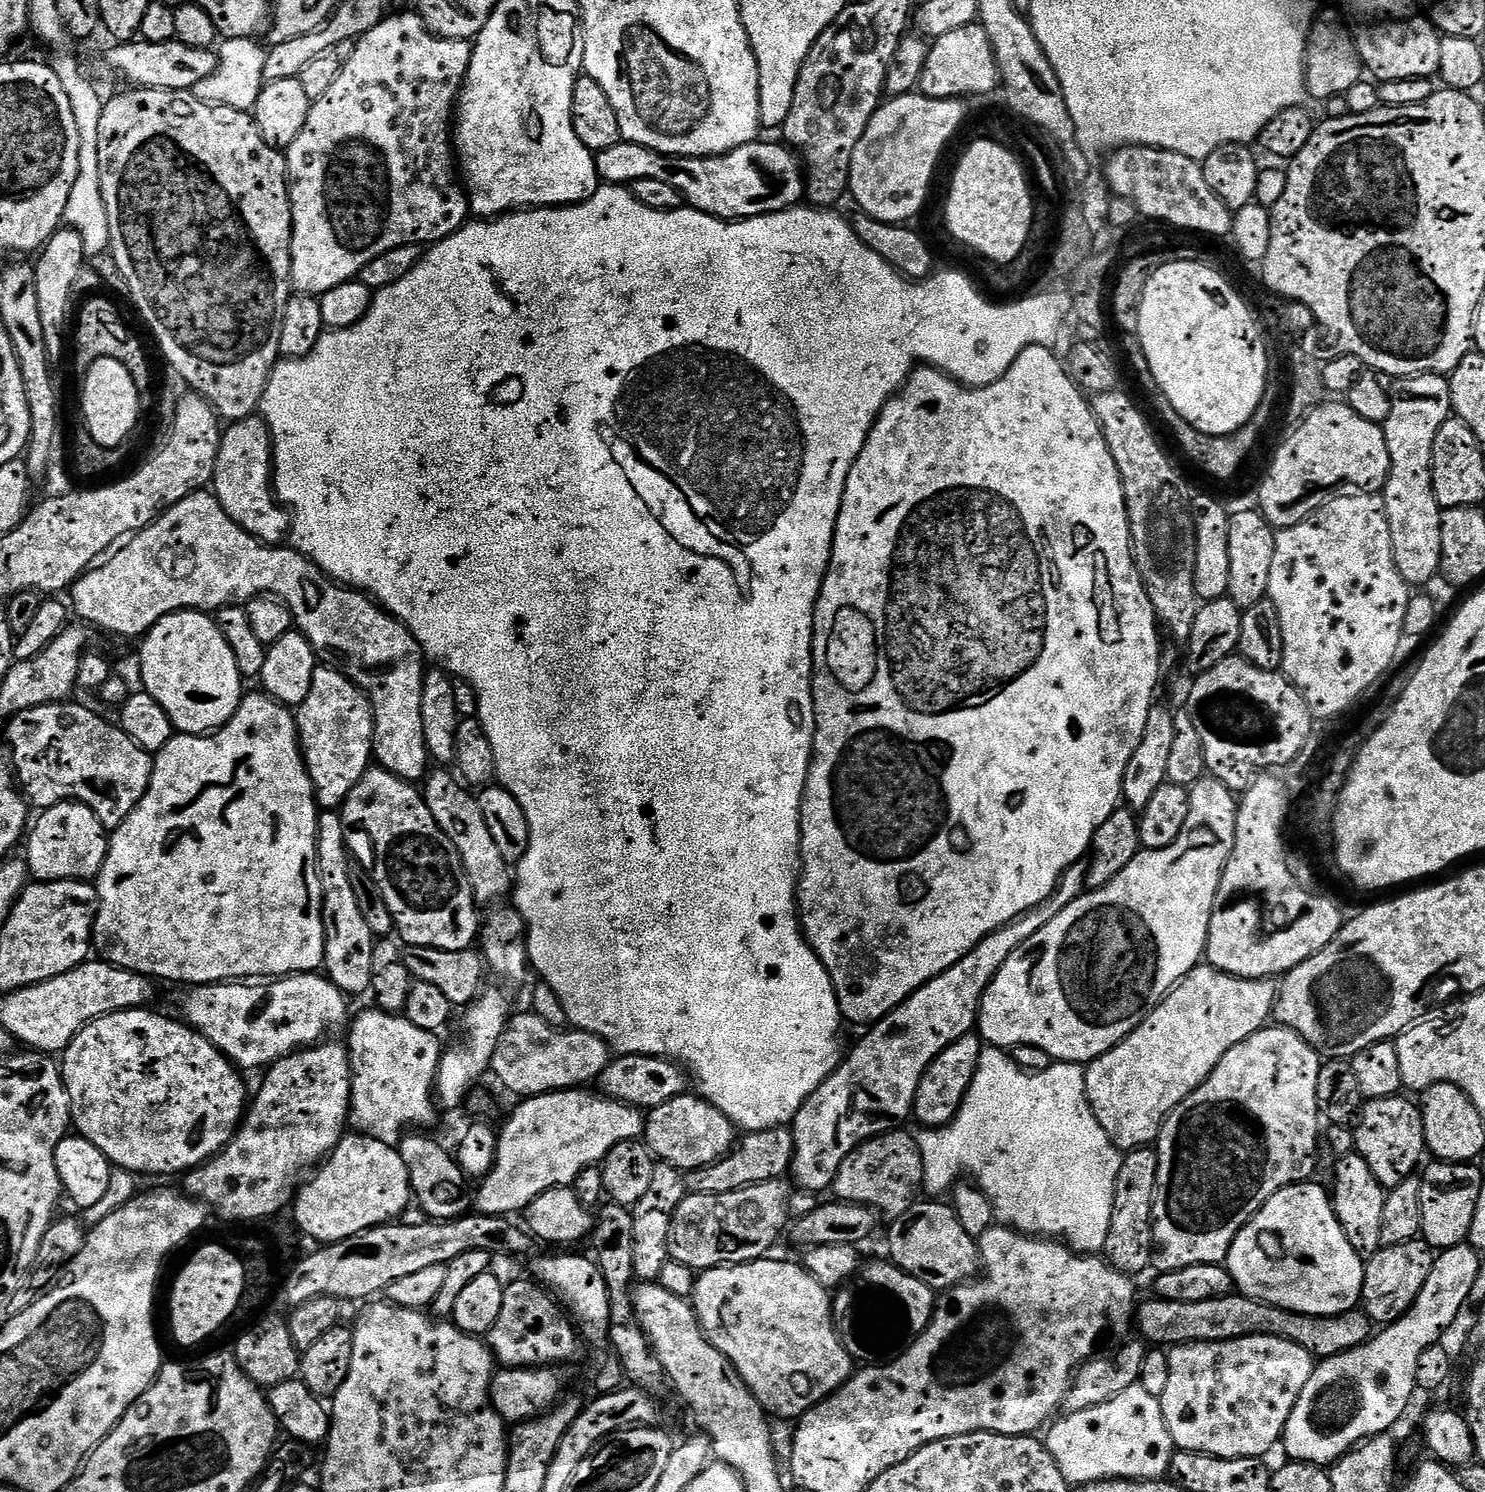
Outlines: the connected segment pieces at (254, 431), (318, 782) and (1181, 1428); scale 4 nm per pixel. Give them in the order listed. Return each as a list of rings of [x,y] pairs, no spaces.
[[[253,414],[241,420],[231,421],[221,431],[220,445],[218,446],[218,462],[214,466],[211,491],[218,498],[222,510],[230,514],[246,534],[258,538],[263,544],[280,546],[289,539],[292,531],[292,513],[276,498],[274,491],[274,469],[272,466],[272,435],[268,429],[268,423],[259,414]]]
[[[318,666],[314,670],[314,682],[310,682],[310,694],[306,694],[294,715],[296,734],[300,737],[304,764],[316,792],[316,803],[324,810],[339,809],[350,790],[358,786],[373,759],[374,722],[368,693],[337,668]]]
[[[1247,1336],[1230,1342],[1198,1342],[1197,1344],[1177,1344],[1168,1352],[1170,1362],[1170,1379],[1166,1391],[1160,1396],[1162,1414],[1166,1418],[1166,1430],[1170,1430],[1173,1445],[1182,1452],[1201,1452],[1207,1456],[1217,1456],[1233,1460],[1234,1458],[1267,1457],[1272,1447],[1281,1443],[1284,1427],[1290,1418],[1290,1410],[1294,1410],[1294,1402],[1298,1402],[1298,1394],[1302,1394],[1302,1386],[1310,1382],[1310,1374],[1314,1367],[1314,1357],[1302,1346],[1294,1342],[1286,1342],[1286,1338],[1270,1338],[1269,1336]]]

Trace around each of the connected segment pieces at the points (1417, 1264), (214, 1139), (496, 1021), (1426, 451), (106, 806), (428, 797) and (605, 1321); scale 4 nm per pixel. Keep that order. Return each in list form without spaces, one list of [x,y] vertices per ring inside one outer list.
[[[1422,1238],[1402,1242],[1402,1246],[1380,1247],[1373,1256],[1367,1257],[1364,1265],[1364,1285],[1362,1286],[1362,1310],[1376,1326],[1387,1326],[1398,1322],[1414,1306],[1436,1256],[1433,1248]]]
[[[147,1007],[132,1008],[128,1012],[115,1012],[87,1024],[62,1053],[62,1075],[72,1103],[72,1124],[79,1135],[94,1142],[94,1146],[98,1146],[98,1150],[102,1150],[102,1154],[106,1154],[106,1158],[115,1167],[137,1174],[145,1172],[148,1176],[172,1176],[175,1172],[183,1174],[191,1172],[193,1168],[199,1168],[207,1160],[219,1154],[232,1141],[232,1136],[244,1118],[250,1092],[248,1096],[247,1090],[244,1089],[244,1080],[240,1077],[243,1075],[236,1065],[224,1053],[218,1051],[201,1032],[189,1028],[187,1023],[179,1019],[178,1021],[167,1020],[166,1017],[159,1016],[156,1012],[148,1011],[152,1010]]]
[[[496,990],[483,991],[471,1004],[467,1005],[464,1016],[464,1037],[445,1051],[440,1057],[440,1069],[436,1071],[435,1099],[439,1107],[456,1108],[468,1096],[468,1091],[480,1080],[483,1072],[487,1073],[492,1067],[494,1050],[508,1025],[510,1011],[508,1012],[508,996]]]
[[[1422,372],[1418,376],[1406,376],[1395,381],[1391,389],[1392,405],[1390,418],[1382,425],[1386,438],[1386,450],[1390,450],[1390,474],[1382,493],[1386,518],[1390,522],[1390,538],[1394,546],[1394,562],[1409,586],[1428,584],[1435,576],[1441,575],[1442,562],[1442,530],[1440,529],[1440,513],[1442,509],[1434,498],[1432,485],[1432,459],[1434,458],[1434,438],[1438,438],[1438,430],[1453,415],[1452,399],[1448,376],[1434,372]]]
[[[72,703],[34,706],[7,721],[6,748],[14,775],[33,809],[75,801],[94,810],[105,829],[114,830],[146,794],[154,760],[113,721],[112,725],[86,705]]]
[[[444,766],[429,771],[422,784],[422,795],[430,814],[434,814],[434,822],[438,822],[440,833],[452,843],[454,850],[458,850],[458,858],[462,858],[462,866],[466,870],[466,878],[470,878],[477,905],[499,905],[503,901],[500,899],[513,891],[514,872],[510,861],[502,858],[498,851],[498,845],[486,826],[486,818],[482,818],[479,799],[461,783],[455,771]]]
[[[540,1256],[530,1264],[530,1272],[545,1289],[559,1297],[563,1307],[579,1321],[578,1331],[587,1343],[588,1340],[592,1344],[609,1343],[608,1331],[612,1329],[610,1298],[606,1290],[606,1278],[602,1278],[595,1259],[588,1257],[587,1260],[584,1256]]]

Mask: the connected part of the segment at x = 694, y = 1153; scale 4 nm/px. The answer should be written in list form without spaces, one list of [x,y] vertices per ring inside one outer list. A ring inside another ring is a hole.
[[[685,1094],[662,1102],[644,1116],[642,1139],[661,1164],[669,1164],[686,1173],[721,1160],[738,1140],[738,1129],[710,1101],[699,1094]]]

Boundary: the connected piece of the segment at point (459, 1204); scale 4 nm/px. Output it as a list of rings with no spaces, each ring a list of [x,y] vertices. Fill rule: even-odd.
[[[408,1134],[401,1139],[398,1151],[406,1170],[410,1174],[412,1195],[415,1203],[420,1203],[423,1214],[430,1220],[456,1220],[459,1216],[469,1215],[474,1208],[474,1196],[468,1192],[469,1177],[464,1175],[455,1155],[448,1152],[428,1134]]]

